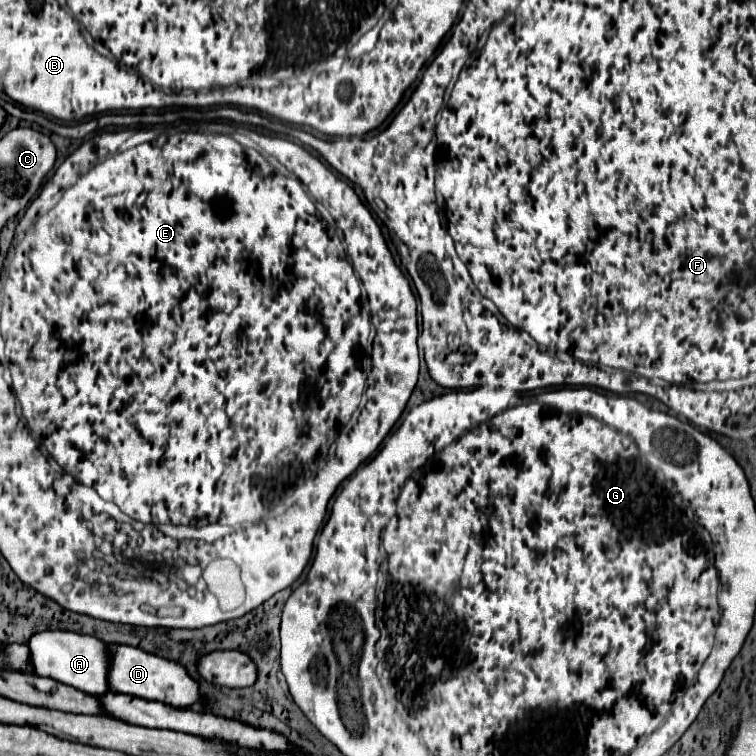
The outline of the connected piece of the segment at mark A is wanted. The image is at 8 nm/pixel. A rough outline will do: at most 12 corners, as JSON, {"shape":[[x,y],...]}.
{"shape":[[72,631],[28,641],[36,675],[106,695],[110,647]]}

